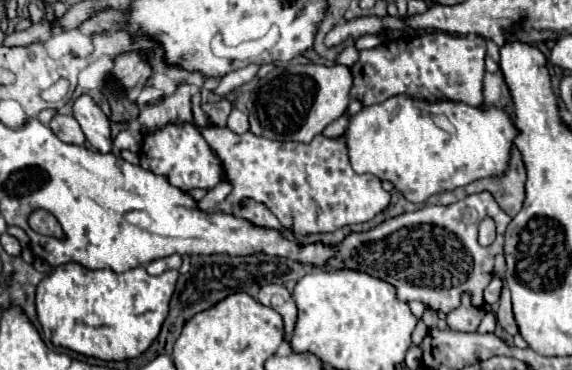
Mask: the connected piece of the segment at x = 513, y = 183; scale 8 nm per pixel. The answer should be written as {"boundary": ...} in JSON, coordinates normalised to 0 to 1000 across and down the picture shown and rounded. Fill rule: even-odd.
{"boundary":[[[899,403],[895,430],[892,430],[892,457],[885,473],[860,478],[860,484],[839,484],[839,489],[829,489],[815,505],[794,511],[790,522],[755,527],[748,538],[748,549],[769,554],[769,543],[773,543],[773,554],[787,554],[787,549],[797,549],[797,543],[825,527],[825,522],[853,516],[871,543],[878,570],[885,570],[892,586],[899,586],[913,565],[913,549],[916,549],[916,489],[920,489],[916,435],[909,424],[909,408]]]}

